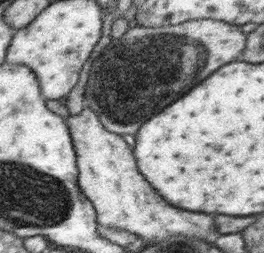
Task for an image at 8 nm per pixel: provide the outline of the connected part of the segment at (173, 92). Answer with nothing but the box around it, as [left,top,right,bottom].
[87,19,246,134]

